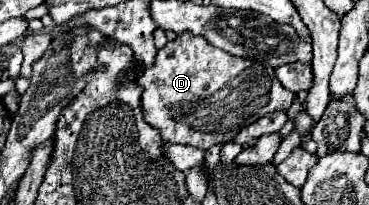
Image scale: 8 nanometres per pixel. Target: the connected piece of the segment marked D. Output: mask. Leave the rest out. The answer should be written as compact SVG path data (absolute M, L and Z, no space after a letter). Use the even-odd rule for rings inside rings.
M190 32L176 36L162 50L158 50L154 64L138 76L138 84L144 88L142 92L144 118L150 126L154 126L162 134L162 140L170 144L188 144L200 150L208 150L214 144L230 142L242 128L246 128L248 124L256 122L266 114L278 110L286 112L296 98L296 94L286 90L276 78L274 70L264 62L236 58L216 46L210 46L206 38L192 36Z

